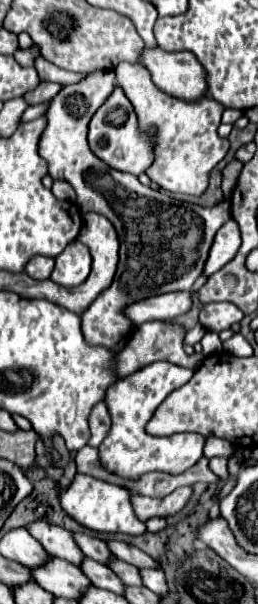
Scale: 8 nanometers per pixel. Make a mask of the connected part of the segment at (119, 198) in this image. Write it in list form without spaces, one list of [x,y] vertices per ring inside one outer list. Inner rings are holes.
[[[95,69],[79,83],[65,85],[53,99],[45,113],[47,125],[41,133],[39,155],[49,163],[53,179],[67,181],[77,191],[77,205],[83,211],[97,211],[113,221],[119,233],[121,251],[113,283],[105,289],[81,315],[83,333],[89,343],[121,349],[133,323],[121,315],[125,303],[135,303],[149,295],[185,291],[195,283],[203,271],[209,247],[219,227],[229,219],[229,203],[215,207],[201,207],[171,199],[167,193],[153,191],[129,173],[121,173],[105,165],[87,145],[87,125],[97,107],[115,89],[115,73]]]

